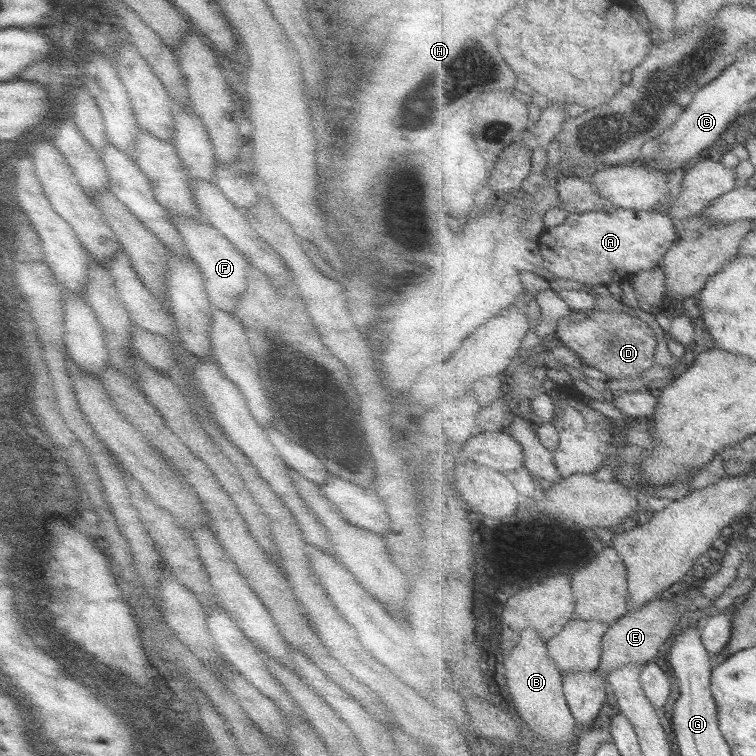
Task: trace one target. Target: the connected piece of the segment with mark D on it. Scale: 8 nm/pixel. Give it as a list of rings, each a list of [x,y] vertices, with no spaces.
[[[597,308],[582,320],[565,317],[559,322],[555,336],[563,340],[566,347],[574,349],[585,364],[604,372],[607,382],[616,383],[622,389],[655,365],[653,360],[660,344],[654,330],[627,309],[616,312],[614,309],[602,311],[602,308]]]

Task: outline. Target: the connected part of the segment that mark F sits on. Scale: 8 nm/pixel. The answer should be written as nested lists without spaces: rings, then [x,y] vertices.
[[[174,218],[176,228],[180,230],[190,254],[194,256],[194,260],[198,262],[198,266],[204,272],[204,282],[206,282],[206,292],[208,292],[208,300],[216,310],[224,310],[234,314],[236,312],[236,302],[242,296],[242,292],[246,290],[246,258],[230,244],[230,240],[226,236],[222,236],[214,226],[210,226],[210,222],[184,222],[182,218]]]

